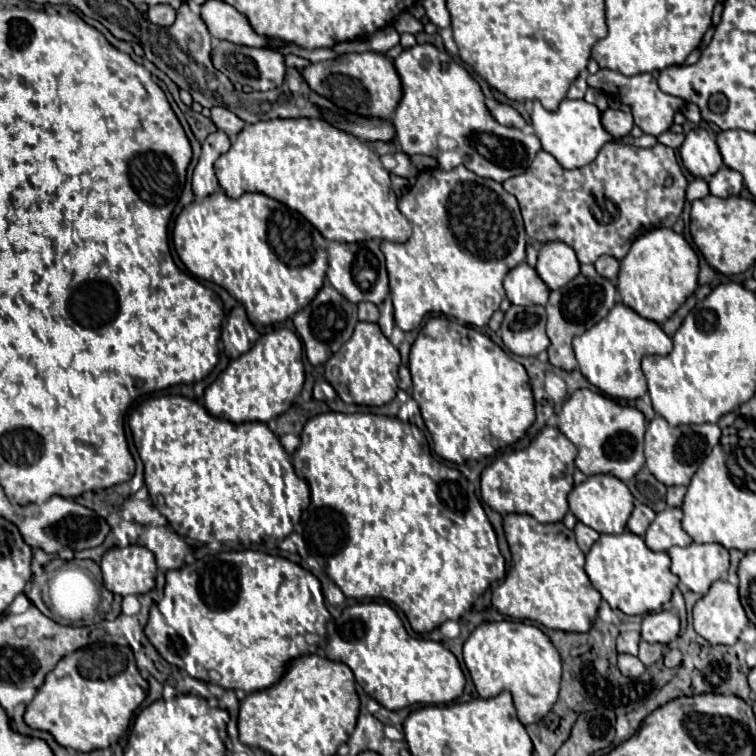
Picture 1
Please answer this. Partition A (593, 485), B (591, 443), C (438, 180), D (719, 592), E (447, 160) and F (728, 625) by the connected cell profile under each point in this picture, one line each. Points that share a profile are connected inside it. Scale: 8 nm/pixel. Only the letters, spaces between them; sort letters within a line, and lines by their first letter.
A
B
C
D F
E

